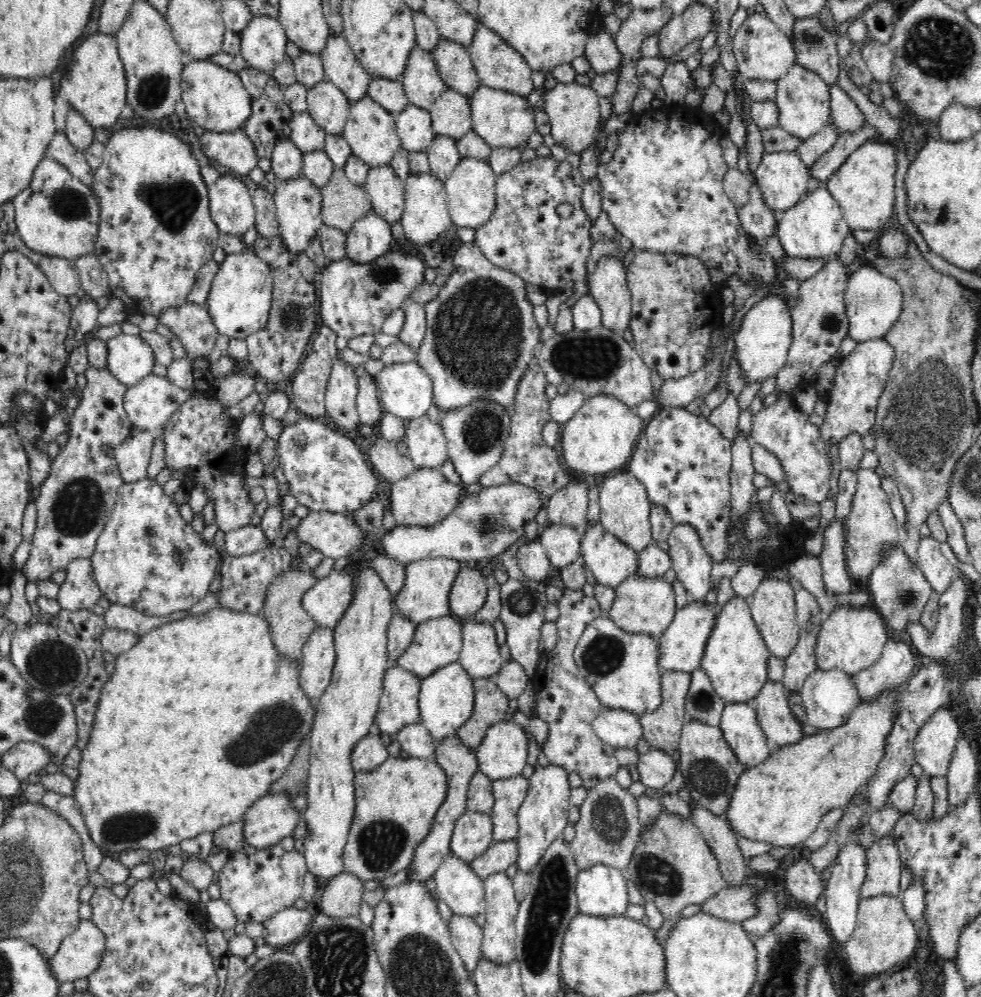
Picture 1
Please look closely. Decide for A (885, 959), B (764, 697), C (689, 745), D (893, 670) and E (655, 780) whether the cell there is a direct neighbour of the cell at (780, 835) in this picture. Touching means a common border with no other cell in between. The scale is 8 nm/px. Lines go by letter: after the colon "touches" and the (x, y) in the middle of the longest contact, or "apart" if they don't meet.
A: apart
B: touches (793, 743)
C: touches (733, 792)
D: touches (879, 695)
E: apart

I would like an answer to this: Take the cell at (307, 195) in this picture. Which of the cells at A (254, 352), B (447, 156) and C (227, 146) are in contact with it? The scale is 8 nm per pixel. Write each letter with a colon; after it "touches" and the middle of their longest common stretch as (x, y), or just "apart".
A: touches (285, 245)
B: apart
C: apart

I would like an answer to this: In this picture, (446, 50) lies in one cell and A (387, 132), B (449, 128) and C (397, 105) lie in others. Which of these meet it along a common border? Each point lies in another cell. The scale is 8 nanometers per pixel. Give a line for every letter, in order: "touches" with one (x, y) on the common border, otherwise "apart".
A: apart
B: touches (458, 92)
C: apart

